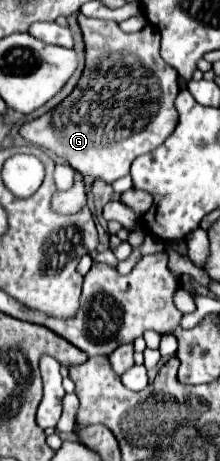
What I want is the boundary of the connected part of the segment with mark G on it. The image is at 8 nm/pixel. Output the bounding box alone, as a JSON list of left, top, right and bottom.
[20,16,180,184]

